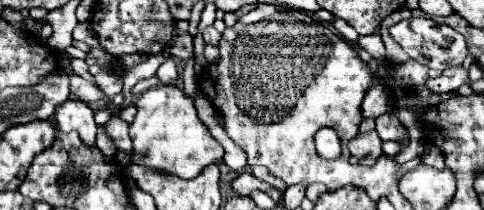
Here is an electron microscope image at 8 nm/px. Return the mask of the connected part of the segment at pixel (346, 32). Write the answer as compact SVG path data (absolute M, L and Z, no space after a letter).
M335 17L335 19L333 19L333 27L335 27L335 29L341 33L341 37L343 37L345 41L349 41L349 43L355 43L357 37L359 37L357 31L355 31L349 23L345 23L343 19L337 19L337 17Z

